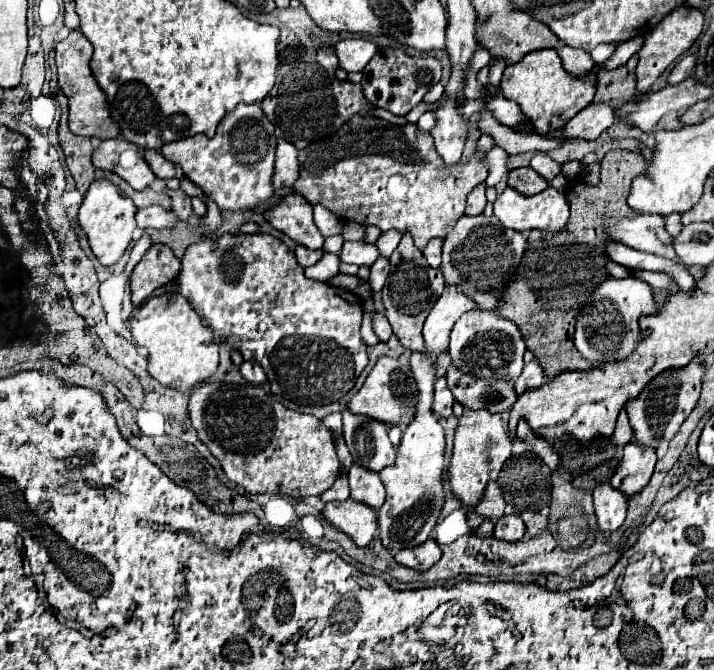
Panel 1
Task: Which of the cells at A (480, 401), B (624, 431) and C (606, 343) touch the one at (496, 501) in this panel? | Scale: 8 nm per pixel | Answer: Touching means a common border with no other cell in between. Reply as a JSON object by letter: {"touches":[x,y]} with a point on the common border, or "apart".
{"A":"apart","B":"apart","C":"apart"}

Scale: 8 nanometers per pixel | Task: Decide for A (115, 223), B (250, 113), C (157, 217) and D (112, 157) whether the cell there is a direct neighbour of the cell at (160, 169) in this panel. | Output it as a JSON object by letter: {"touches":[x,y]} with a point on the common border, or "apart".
{"A":"apart","B":{"touches":[173,162]},"C":"apart","D":{"touches":[148,164]}}

